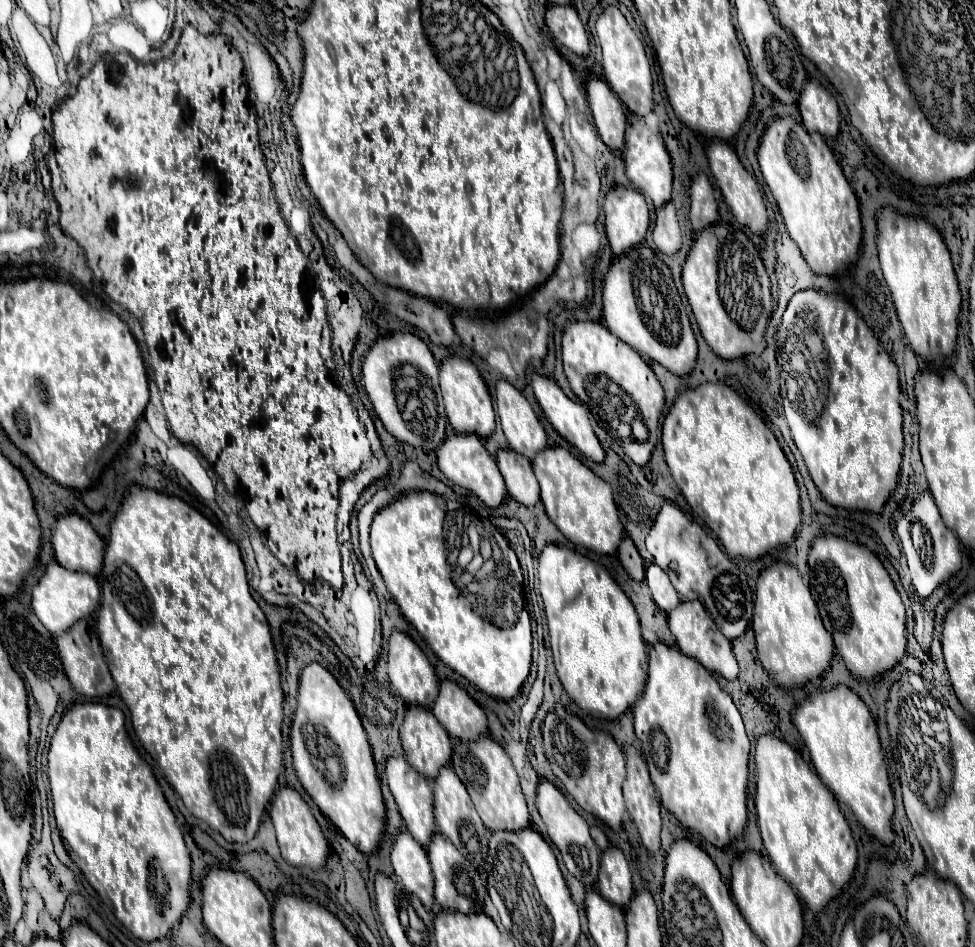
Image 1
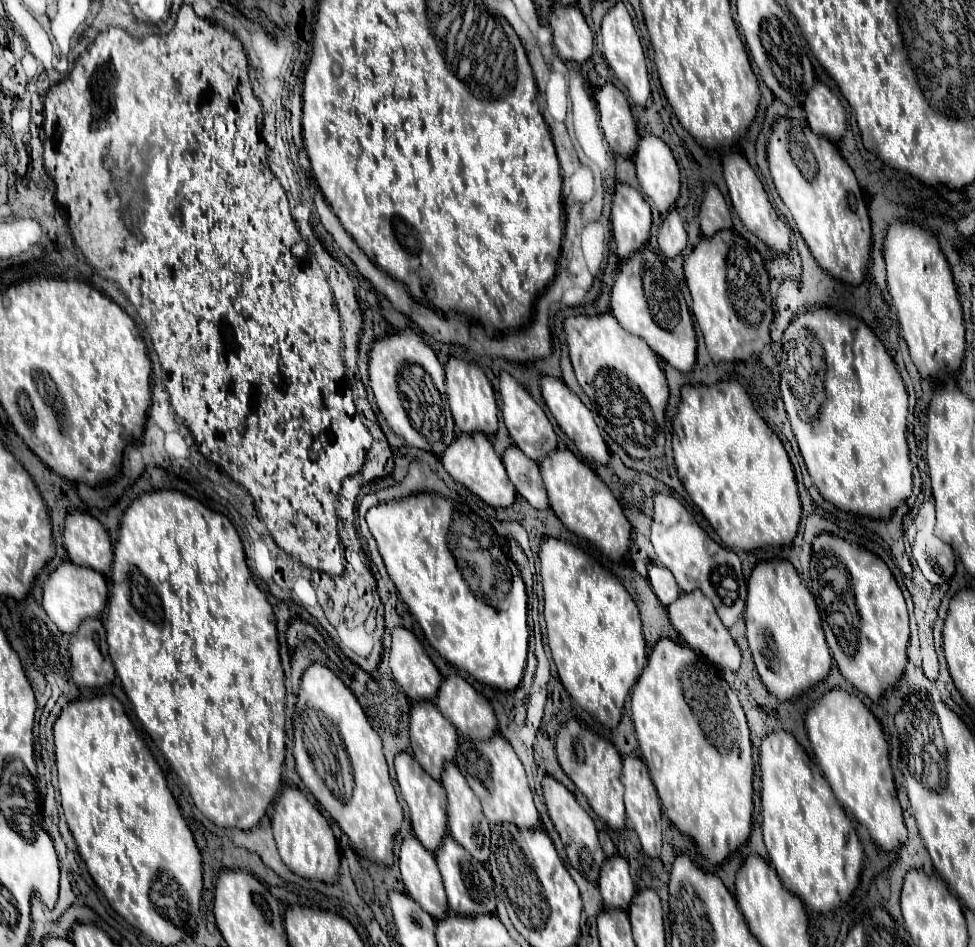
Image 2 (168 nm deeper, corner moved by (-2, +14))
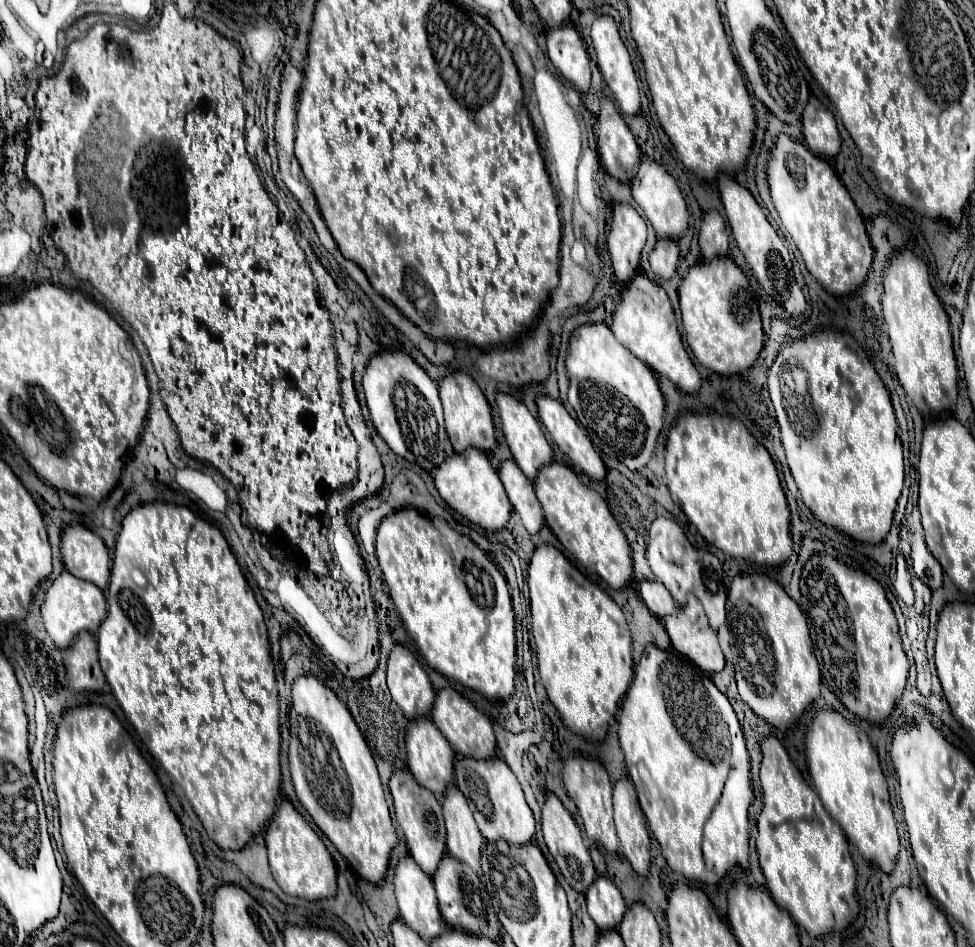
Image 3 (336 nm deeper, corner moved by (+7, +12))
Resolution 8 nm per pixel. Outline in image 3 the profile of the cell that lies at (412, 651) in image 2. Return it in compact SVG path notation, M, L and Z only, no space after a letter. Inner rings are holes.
M395 644L389 654L387 686L405 718L415 720L419 716L429 716L435 702L435 690L421 664L401 644Z

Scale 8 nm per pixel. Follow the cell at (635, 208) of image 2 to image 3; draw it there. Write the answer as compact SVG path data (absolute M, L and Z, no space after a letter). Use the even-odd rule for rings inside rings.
M615 204L607 236L607 250L611 256L613 272L623 284L629 284L639 270L645 238L645 220L629 204Z

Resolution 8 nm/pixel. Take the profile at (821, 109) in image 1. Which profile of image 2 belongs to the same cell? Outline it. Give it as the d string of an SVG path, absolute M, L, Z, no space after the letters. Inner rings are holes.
M814 82L812 90L804 100L804 110L808 126L814 130L814 134L820 134L832 142L840 140L846 130L844 108L838 96L832 94L832 90L824 82Z

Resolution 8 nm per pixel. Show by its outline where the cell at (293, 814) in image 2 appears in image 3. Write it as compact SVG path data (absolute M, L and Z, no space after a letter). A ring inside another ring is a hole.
M283 800L279 804L269 826L265 828L265 844L269 850L271 874L285 894L311 902L333 898L337 894L337 872L331 854L289 800Z

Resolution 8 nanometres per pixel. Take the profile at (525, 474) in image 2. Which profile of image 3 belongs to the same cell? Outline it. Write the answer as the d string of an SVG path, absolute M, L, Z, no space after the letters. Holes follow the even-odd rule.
M513 460L503 462L503 466L499 470L499 478L505 486L505 492L509 496L513 510L519 514L519 518L523 522L525 530L529 534L537 534L541 530L541 526L545 524L545 520L543 520L543 512L541 512L539 500L533 490L533 482L517 468L517 464Z

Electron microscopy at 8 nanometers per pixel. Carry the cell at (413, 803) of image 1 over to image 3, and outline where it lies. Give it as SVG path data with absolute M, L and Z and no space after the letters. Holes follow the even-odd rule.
M403 770L403 772L395 772L389 780L389 790L393 796L393 806L395 806L395 818L407 838L407 848L409 854L413 856L413 860L419 864L419 868L433 876L433 872L437 870L441 858L447 854L445 848L445 822L443 822L443 812L441 812L441 804L437 802L437 798L433 796L433 792L421 788L413 774ZM427 814L431 814L431 832L427 828Z

